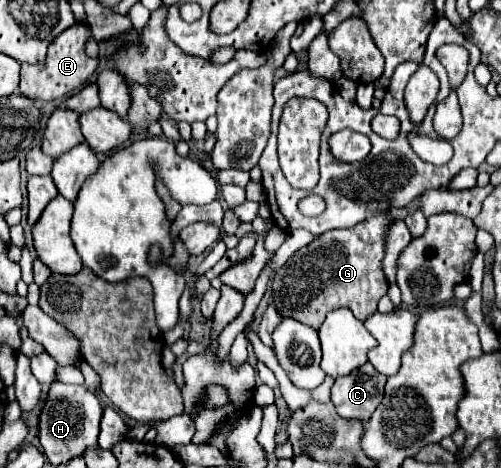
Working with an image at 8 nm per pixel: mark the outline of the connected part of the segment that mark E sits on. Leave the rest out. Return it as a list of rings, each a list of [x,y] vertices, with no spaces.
[[[79,21],[73,27],[65,29],[49,45],[49,53],[47,53],[45,63],[21,65],[19,93],[29,95],[33,99],[41,99],[41,101],[53,101],[53,99],[61,99],[61,97],[73,93],[75,89],[83,87],[85,83],[89,83],[89,79],[95,75],[95,71],[99,67],[99,57],[89,57],[85,53],[85,45],[87,45],[89,37],[91,37],[89,27]]]

